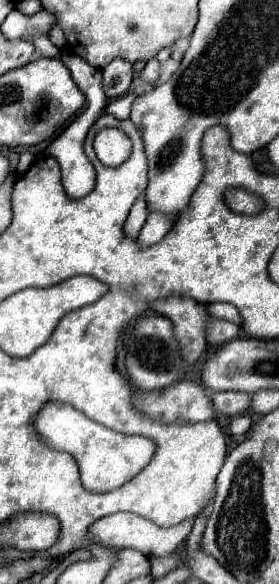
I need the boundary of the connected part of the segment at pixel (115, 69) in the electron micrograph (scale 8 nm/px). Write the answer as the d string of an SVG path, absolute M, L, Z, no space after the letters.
M115 58L107 68L103 68L103 90L109 100L123 96L133 82L133 64Z

